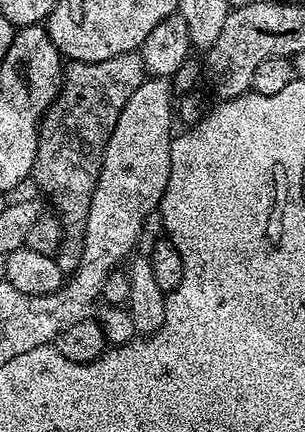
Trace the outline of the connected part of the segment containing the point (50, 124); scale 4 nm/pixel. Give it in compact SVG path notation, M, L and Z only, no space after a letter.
M139 53L114 56L101 62L69 61L64 66L64 81L60 91L50 108L40 120L40 135L38 136L38 152L31 177L52 197L55 213L64 229L64 239L60 250L54 255L58 268L62 268L65 276L76 271L82 264L84 251L84 233L86 232L86 216L90 216L90 200L94 196L94 188L98 184L98 172L102 168L102 156L106 144L110 140L110 132L114 132L114 124L130 96L144 83L146 71Z

